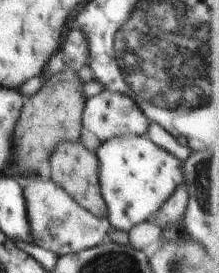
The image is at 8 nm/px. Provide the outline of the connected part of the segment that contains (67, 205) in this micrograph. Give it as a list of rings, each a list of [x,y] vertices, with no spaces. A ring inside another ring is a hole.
[[[37,173],[27,174],[19,181],[23,184],[27,219],[35,245],[49,249],[61,257],[95,247],[108,239],[110,221],[107,218],[95,217],[90,211],[82,208],[51,178],[43,179]]]

